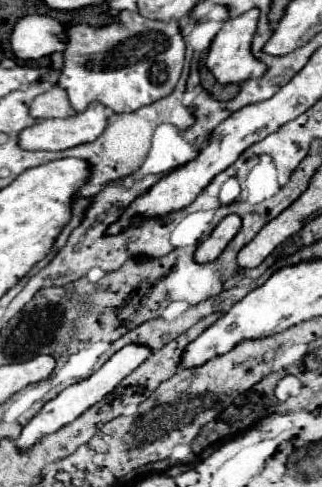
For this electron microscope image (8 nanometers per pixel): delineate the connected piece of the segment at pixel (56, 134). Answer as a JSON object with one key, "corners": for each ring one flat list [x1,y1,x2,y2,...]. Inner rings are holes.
{"corners":[[95,102,85,112,69,118,39,120,19,134,23,150,67,150,77,144,93,142,107,124,105,106]]}

